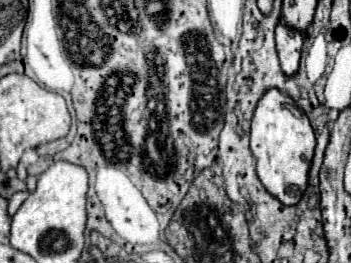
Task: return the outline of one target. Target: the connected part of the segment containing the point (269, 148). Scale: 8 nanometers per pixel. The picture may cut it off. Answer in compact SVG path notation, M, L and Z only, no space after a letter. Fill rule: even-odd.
M270 88L260 98L252 118L250 150L258 160L256 172L260 182L282 204L292 206L302 198L302 192L306 190L308 184L308 170L314 156L314 146L316 138L308 116L294 104L294 100L288 94Z

